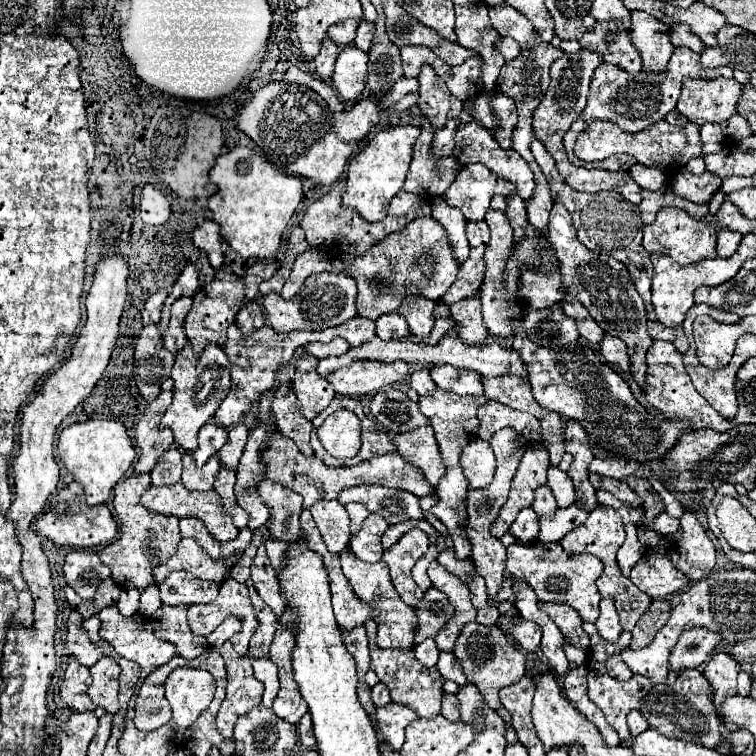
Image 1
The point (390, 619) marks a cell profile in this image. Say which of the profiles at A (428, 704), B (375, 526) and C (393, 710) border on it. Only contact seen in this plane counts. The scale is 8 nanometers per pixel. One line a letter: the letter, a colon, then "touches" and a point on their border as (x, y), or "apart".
A: touches (384, 647)
B: touches (361, 558)
C: apart

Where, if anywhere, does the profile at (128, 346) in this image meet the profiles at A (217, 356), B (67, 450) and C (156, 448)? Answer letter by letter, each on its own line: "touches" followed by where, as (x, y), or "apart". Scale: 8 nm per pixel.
A: touches (172, 365)
B: touches (114, 420)
C: touches (144, 411)

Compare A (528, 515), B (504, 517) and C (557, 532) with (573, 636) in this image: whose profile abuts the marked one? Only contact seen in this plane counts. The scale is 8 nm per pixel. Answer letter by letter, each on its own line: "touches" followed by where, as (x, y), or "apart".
A: apart
B: apart
C: apart

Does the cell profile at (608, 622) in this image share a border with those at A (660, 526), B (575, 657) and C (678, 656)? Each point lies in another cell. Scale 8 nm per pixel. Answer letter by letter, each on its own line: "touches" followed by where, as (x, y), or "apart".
A: apart
B: apart
C: apart

